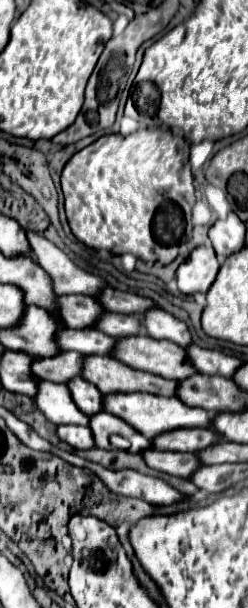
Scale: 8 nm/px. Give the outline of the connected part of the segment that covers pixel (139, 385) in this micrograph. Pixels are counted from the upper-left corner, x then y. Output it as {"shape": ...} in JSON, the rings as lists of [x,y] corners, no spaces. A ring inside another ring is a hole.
{"shape":[[[86,357],[86,369],[82,371],[86,381],[94,383],[102,393],[152,393],[164,397],[178,395],[178,383],[160,375],[136,371],[114,357]]]}

